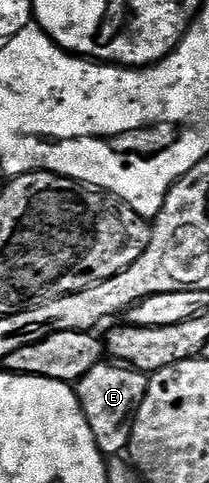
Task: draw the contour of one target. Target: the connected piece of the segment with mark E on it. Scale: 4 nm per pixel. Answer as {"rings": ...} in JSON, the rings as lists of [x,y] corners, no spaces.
{"rings":[[[109,360],[98,362],[95,368],[91,368],[91,372],[84,374],[75,383],[83,416],[87,416],[87,424],[91,424],[95,444],[102,454],[121,456],[128,451],[135,416],[139,412],[139,404],[143,404],[143,396],[147,396],[148,383],[149,375],[141,370],[134,370],[128,364],[114,364]]]}

